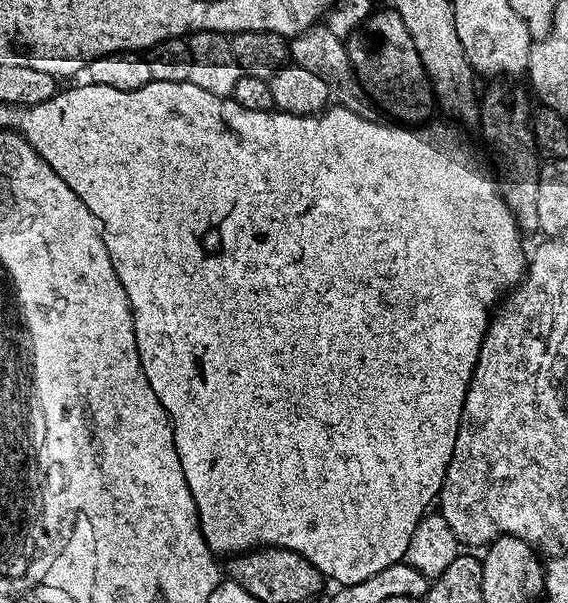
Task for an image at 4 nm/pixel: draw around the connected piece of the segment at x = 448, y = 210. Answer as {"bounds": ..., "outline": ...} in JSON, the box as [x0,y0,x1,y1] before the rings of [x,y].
{"bounds":[16,81,527,585],"outline":[[[153,81],[143,85],[143,89],[130,91],[111,89],[111,85],[90,83],[72,86],[66,91],[65,88],[58,90],[56,95],[52,95],[39,105],[22,110],[18,114],[21,116],[18,117],[16,126],[20,134],[29,140],[35,153],[39,153],[39,157],[43,157],[43,161],[47,161],[47,165],[51,165],[51,169],[55,169],[55,173],[59,173],[59,177],[63,177],[63,181],[71,185],[71,193],[75,193],[75,197],[79,197],[79,201],[83,201],[87,209],[91,209],[93,216],[101,223],[101,236],[107,245],[111,265],[115,265],[115,273],[131,305],[135,341],[139,345],[139,361],[143,361],[143,373],[147,373],[147,381],[151,381],[151,385],[157,388],[159,401],[163,409],[167,409],[173,422],[173,444],[179,453],[179,465],[183,469],[183,477],[187,477],[191,497],[195,499],[197,520],[209,550],[218,556],[233,557],[238,553],[259,547],[291,549],[307,557],[307,561],[311,561],[311,565],[315,565],[315,569],[319,569],[326,580],[334,579],[337,585],[367,581],[367,577],[375,577],[375,573],[402,562],[406,558],[408,545],[411,543],[416,527],[420,525],[421,520],[441,494],[445,470],[453,460],[459,417],[477,364],[481,342],[484,341],[485,331],[489,328],[491,312],[498,306],[503,293],[516,288],[527,270],[527,247],[525,251],[524,245],[521,244],[523,232],[517,226],[511,209],[507,209],[503,201],[498,180],[490,172],[489,176],[477,164],[472,149],[464,147],[460,137],[455,132],[449,131],[445,123],[430,122],[429,131],[414,129],[409,125],[388,127],[385,123],[376,123],[375,120],[369,119],[368,114],[360,115],[340,105],[330,105],[315,115],[289,115],[285,111],[276,109],[272,111],[243,109],[243,105],[230,102],[226,96],[207,93],[207,89],[199,89],[199,85],[191,82]]]}

